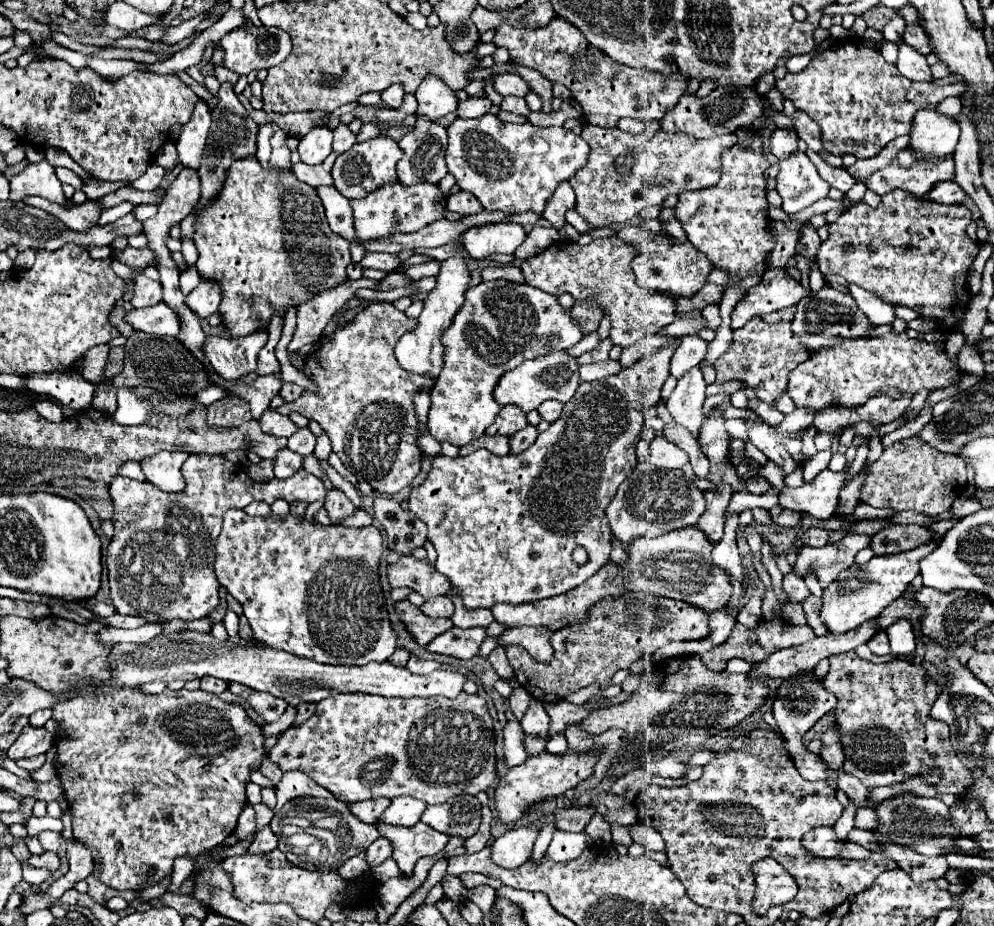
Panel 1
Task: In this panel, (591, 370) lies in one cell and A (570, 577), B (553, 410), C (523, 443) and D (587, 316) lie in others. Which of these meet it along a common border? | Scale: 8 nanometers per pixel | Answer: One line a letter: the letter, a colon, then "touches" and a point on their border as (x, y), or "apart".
A: touches (601, 378)
B: apart
C: apart
D: apart

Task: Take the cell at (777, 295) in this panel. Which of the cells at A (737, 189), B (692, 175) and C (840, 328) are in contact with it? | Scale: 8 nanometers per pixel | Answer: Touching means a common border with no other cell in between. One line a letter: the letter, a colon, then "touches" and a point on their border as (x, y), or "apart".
A: touches (759, 281)
B: apart
C: touches (802, 298)

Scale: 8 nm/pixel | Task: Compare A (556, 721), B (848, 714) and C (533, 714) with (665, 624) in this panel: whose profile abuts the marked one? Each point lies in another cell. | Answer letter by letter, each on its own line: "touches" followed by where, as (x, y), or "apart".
A: touches (554, 702)
B: apart
C: touches (538, 699)

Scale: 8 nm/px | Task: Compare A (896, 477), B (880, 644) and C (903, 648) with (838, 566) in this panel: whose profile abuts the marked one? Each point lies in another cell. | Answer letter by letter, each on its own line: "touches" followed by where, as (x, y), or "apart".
A: apart
B: apart
C: apart

